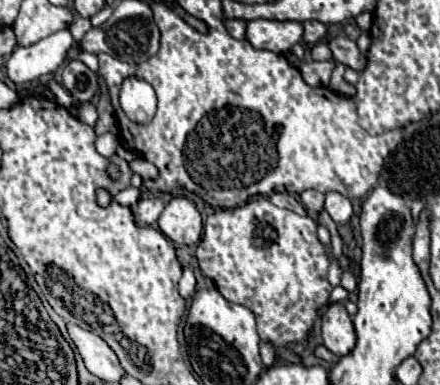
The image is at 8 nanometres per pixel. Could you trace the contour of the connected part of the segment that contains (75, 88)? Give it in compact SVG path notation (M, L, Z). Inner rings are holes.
M70 59L64 67L64 87L72 93L78 101L90 101L98 93L98 79L96 73L92 73L82 61Z

